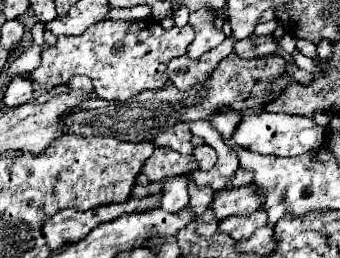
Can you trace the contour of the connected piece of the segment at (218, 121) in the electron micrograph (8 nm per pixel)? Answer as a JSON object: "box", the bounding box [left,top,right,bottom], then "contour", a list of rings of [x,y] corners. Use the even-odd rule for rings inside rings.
{"box":[211,111,241,143],"contour":[[[221,111],[219,115],[215,115],[215,119],[211,119],[213,127],[223,135],[223,141],[227,143],[227,139],[233,135],[235,127],[239,125],[239,117],[241,115],[235,115],[233,111]]]}

